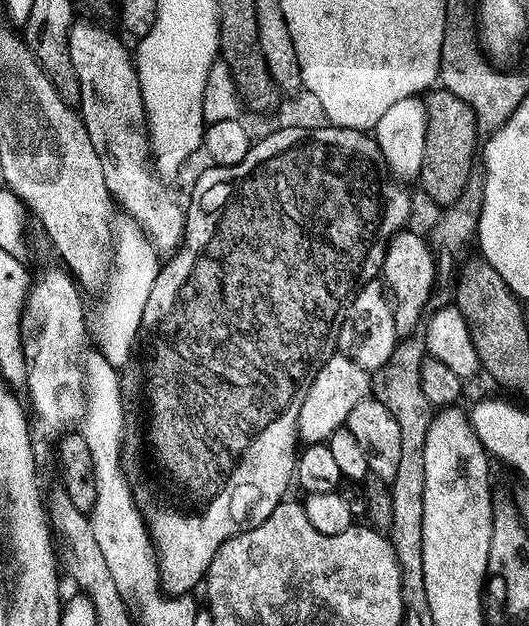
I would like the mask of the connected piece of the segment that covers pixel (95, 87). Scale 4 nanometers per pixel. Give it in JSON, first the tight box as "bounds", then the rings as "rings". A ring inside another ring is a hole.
{"bounds":[69,21,185,255],"rings":[[[74,21],[69,31],[71,64],[75,64],[81,89],[81,119],[85,121],[87,132],[98,151],[104,152],[107,158],[109,153],[107,170],[111,175],[112,189],[116,191],[116,201],[117,198],[121,201],[122,208],[138,222],[134,223],[162,255],[172,255],[180,247],[185,232],[185,215],[182,207],[177,207],[161,187],[162,179],[153,178],[151,147],[146,131],[142,129],[145,109],[137,67],[130,51],[129,54],[125,51],[124,44],[111,31],[96,26],[96,21],[86,21]]]}

